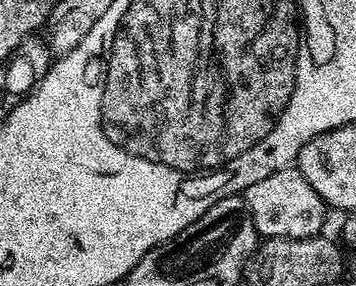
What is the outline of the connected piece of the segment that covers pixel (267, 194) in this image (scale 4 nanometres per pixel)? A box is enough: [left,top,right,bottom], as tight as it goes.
[243,167,324,239]

